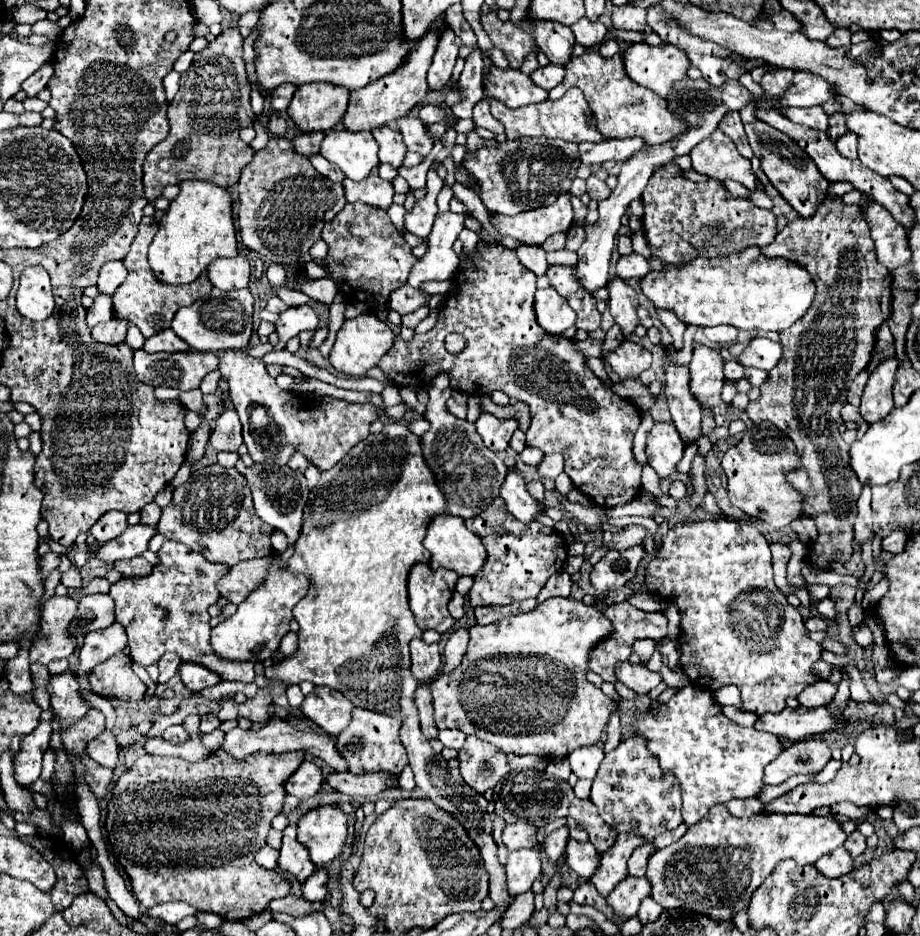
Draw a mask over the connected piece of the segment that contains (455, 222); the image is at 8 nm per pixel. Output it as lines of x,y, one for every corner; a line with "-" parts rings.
451,211
437,213
433,231
427,237
427,253
411,269
411,275
407,281
411,287
419,289
423,281
453,277
459,265
459,257
452,248
455,239
463,229
463,221
465,221
465,215
457,215

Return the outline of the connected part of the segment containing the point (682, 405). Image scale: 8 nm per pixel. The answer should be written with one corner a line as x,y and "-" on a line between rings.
665,355
665,397
669,403
669,411
673,415
673,425
681,435
685,445
697,443
701,439
701,407
697,407
697,399
689,393
689,369
675,367

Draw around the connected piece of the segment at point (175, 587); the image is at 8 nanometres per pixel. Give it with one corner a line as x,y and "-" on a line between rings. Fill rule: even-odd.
165,541
157,555
161,557
161,563
153,567
149,577
141,577
137,581
123,578
123,581
111,585
109,591
115,601
115,619
129,635
131,659
147,667
157,663
165,651
175,651
183,661
199,663
217,673
221,681
253,683
255,673
251,661
221,661
213,657
213,651
209,649
211,625
207,607
221,597
219,591
215,591
215,581
219,581
221,573
229,567
213,565
205,561
201,553
193,553
187,545
177,541

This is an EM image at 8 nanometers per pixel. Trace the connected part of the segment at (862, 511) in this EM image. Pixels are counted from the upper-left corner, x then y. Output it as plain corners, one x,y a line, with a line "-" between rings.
869,485
863,487
863,493
857,501
857,519
855,519
855,541
859,545
865,545
869,539
873,539
873,527
871,527
871,489

